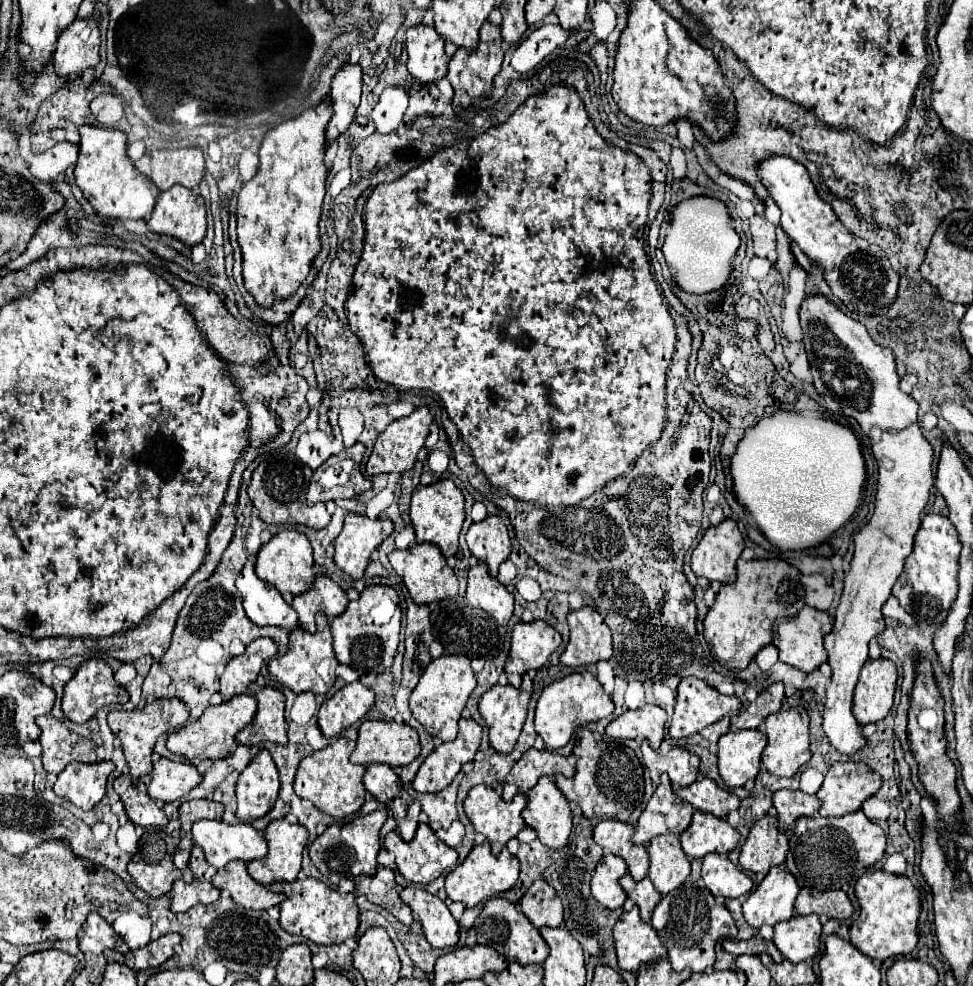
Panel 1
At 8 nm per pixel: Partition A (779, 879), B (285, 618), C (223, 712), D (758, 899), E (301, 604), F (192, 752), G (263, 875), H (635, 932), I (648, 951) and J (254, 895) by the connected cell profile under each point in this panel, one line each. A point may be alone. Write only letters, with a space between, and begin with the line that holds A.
A D
B
C F
E
G
H I
J

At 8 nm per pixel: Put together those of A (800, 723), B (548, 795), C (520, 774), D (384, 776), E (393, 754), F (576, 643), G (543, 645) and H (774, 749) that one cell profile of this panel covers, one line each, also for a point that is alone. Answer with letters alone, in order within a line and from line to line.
A H
B
C
D
E
F
G

